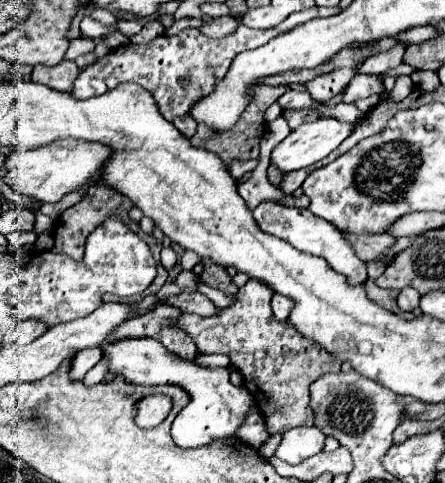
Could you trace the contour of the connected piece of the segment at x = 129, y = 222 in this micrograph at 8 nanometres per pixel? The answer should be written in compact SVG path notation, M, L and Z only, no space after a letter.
M94 184L92 186L92 190L88 190L88 196L82 200L82 202L78 202L78 204L74 204L72 208L68 208L68 210L64 210L62 212L62 216L58 218L58 222L56 222L56 226L54 226L54 248L52 248L52 252L58 252L58 254L66 254L66 256L70 256L70 258L74 258L74 260L80 260L82 258L82 252L84 252L84 244L86 244L86 238L88 238L88 234L90 232L94 232L98 226L102 226L110 216L114 216L114 212L116 212L116 216L120 216L122 218L122 222L134 232L134 234L138 234L142 240L146 240L148 244L150 244L150 250L152 250L152 254L154 254L154 260L158 262L158 276L154 278L154 282L148 286L148 290L144 291L142 297L129 297L129 303L139 302L144 296L149 294L156 294L162 286L164 286L164 282L166 282L166 278L168 278L168 272L164 270L164 266L160 264L160 240L154 240L152 236L148 236L140 230L140 226L128 216L128 210L132 208L132 202L130 202L130 198L124 198L122 194L118 194L116 190L112 190L112 188L108 188L108 186L104 186L104 184Z

